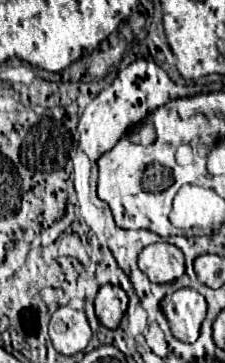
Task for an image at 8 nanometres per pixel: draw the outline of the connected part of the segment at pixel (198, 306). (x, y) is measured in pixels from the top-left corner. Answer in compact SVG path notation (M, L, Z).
M181 288L161 300L161 310L171 324L171 332L181 342L199 338L201 322L207 314L205 298L193 288Z

